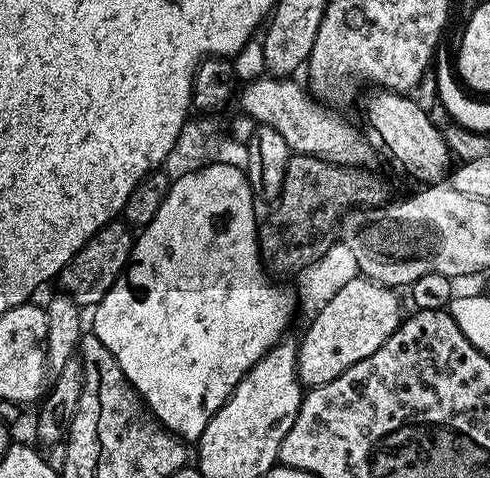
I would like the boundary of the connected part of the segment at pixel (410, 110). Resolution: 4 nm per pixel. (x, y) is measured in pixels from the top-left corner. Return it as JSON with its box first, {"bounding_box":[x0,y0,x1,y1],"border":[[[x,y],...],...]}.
{"bounding_box":[365,89,451,184],"border":[[[377,89],[374,92],[374,95],[365,99],[365,115],[374,133],[381,138],[382,145],[397,158],[398,165],[407,174],[418,179],[418,184],[440,184],[444,180],[441,178],[444,175],[446,178],[451,171],[451,154],[442,130],[433,124],[428,113],[415,100],[409,99],[413,97],[408,94],[388,89]]]}

